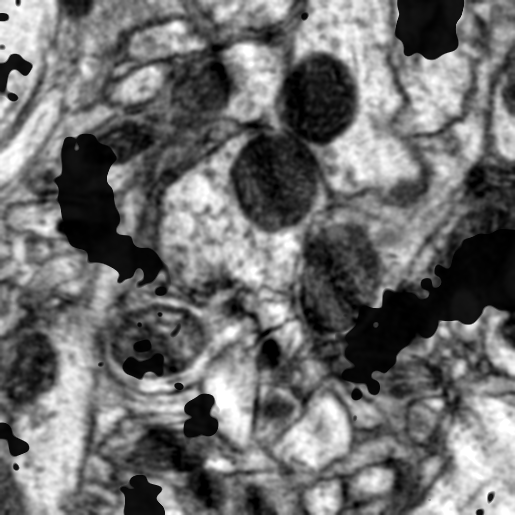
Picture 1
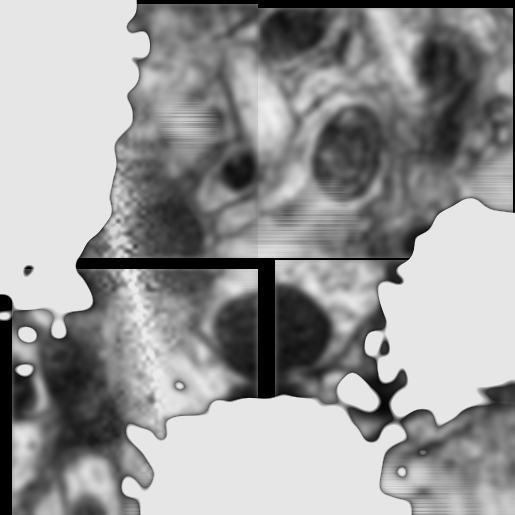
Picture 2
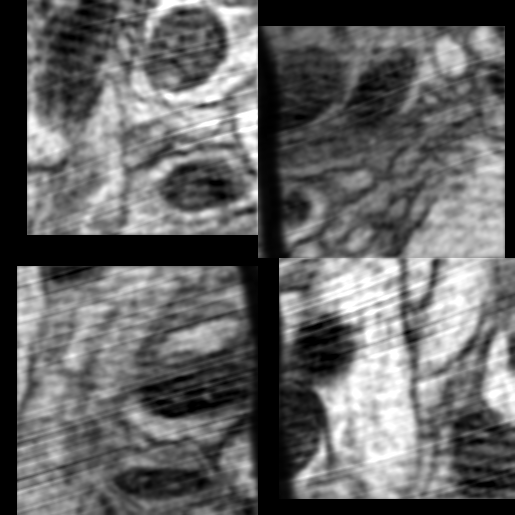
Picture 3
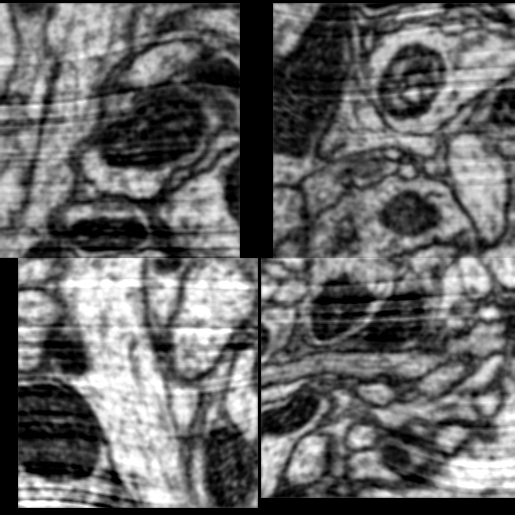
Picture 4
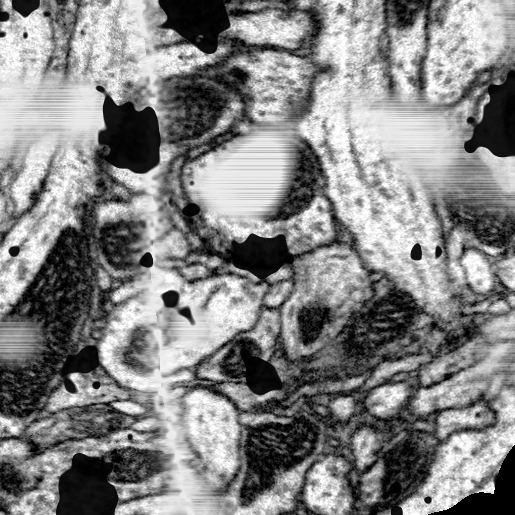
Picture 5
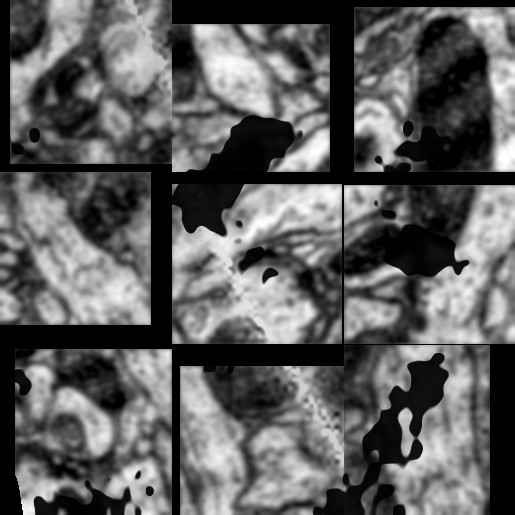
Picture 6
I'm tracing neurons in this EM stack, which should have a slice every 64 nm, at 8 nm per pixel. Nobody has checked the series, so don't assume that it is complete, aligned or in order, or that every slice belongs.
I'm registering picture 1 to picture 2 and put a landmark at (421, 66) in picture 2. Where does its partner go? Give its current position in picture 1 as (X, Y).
(48, 370)

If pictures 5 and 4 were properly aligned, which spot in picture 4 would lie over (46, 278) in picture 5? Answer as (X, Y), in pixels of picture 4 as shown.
(314, 29)

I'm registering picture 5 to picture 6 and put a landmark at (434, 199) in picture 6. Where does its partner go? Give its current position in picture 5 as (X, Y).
(73, 284)

